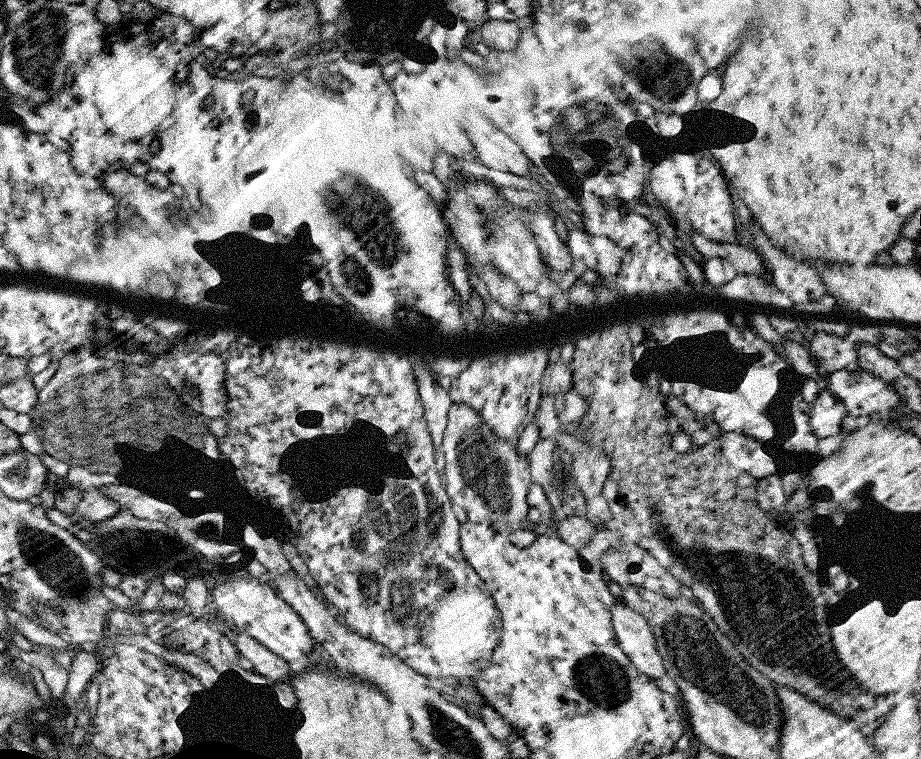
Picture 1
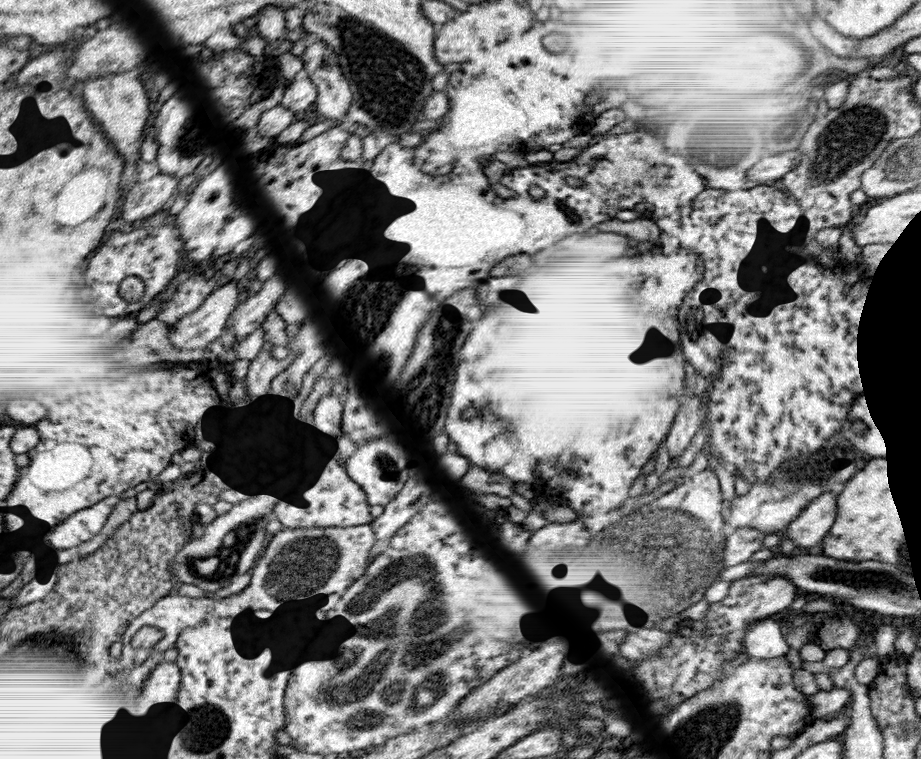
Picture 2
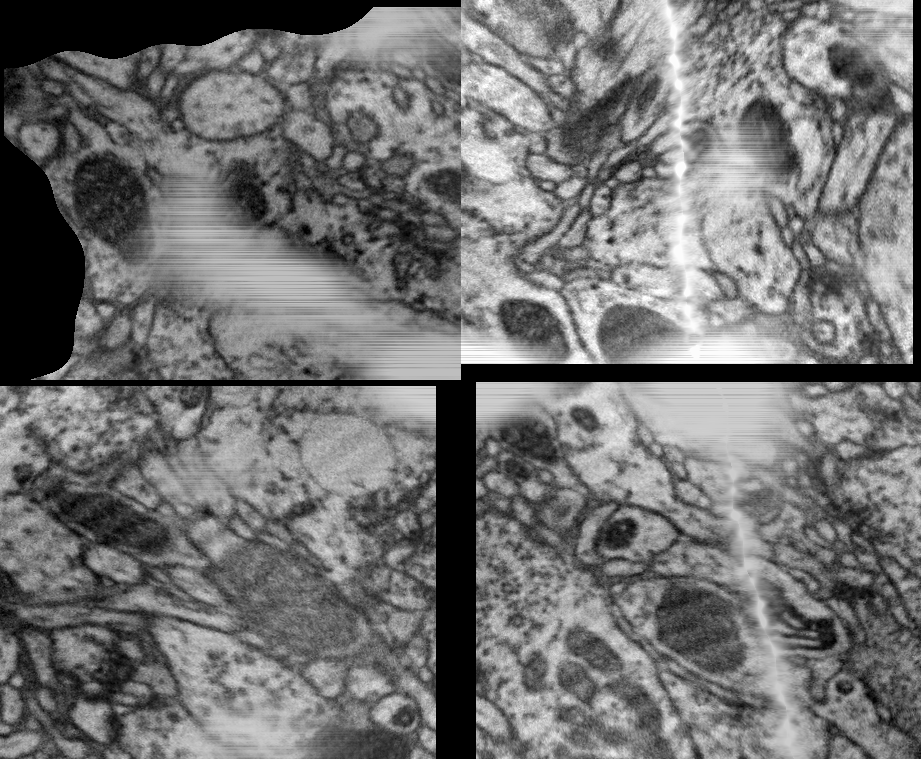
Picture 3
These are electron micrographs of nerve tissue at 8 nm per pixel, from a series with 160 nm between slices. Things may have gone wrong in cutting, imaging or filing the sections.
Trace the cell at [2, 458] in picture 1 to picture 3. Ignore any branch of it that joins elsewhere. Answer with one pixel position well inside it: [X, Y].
[153, 673]

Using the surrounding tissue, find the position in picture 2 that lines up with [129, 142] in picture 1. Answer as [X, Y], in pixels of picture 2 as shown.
[642, 201]

